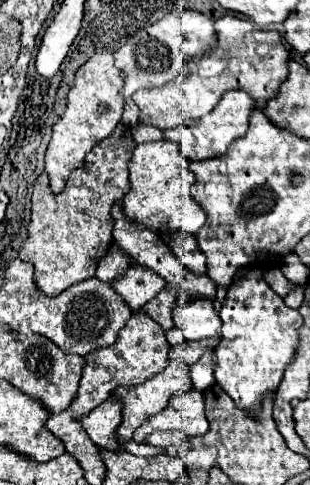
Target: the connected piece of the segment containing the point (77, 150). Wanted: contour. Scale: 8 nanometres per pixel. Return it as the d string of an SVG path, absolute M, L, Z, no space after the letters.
M96 53L78 69L74 87L68 93L66 111L54 123L52 139L46 149L44 171L50 179L50 191L54 195L64 189L72 169L82 167L86 153L96 143L100 143L102 139L110 137L110 133L114 133L124 109L124 99L120 95L120 89L122 89L122 77L114 67L114 57L110 53Z

